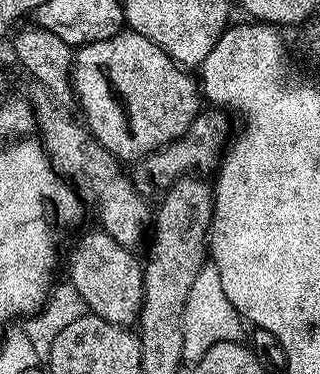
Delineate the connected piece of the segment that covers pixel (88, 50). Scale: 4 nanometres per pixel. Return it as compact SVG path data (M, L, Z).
M123 29L117 35L108 37L104 41L96 41L95 43L85 43L84 46L77 48L76 54L72 59L72 91L76 96L78 94L78 103L82 106L84 122L89 127L90 132L100 141L100 145L104 145L104 149L108 149L120 161L127 161L126 159L139 159L145 160L154 152L166 147L170 143L176 141L187 129L192 125L194 118L199 113L200 104L200 87L194 79L189 70L183 69L175 63L172 57L168 57L168 53L162 51L160 45L156 45L148 37L144 37L139 31L131 31Z

